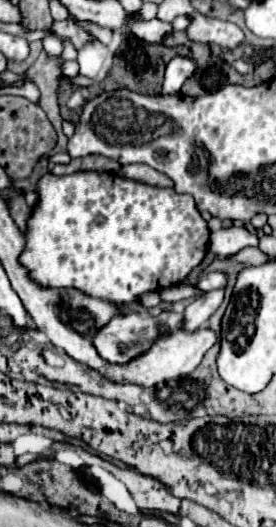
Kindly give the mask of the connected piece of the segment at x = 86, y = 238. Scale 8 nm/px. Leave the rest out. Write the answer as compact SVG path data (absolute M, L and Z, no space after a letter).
M47 172L45 176L41 176L37 180L35 186L37 192L37 202L31 206L31 216L27 218L27 230L25 230L25 248L19 256L21 266L29 272L29 278L37 284L41 284L43 288L77 288L87 296L93 298L101 298L107 302L115 302L115 304L131 304L131 302L139 302L141 294L145 292L155 292L161 288L169 288L169 286L177 286L181 284L189 272L199 266L205 258L207 246L209 246L209 228L207 222L201 218L197 206L193 204L193 196L189 194L179 194L173 188L159 188L159 186L149 186L143 182L135 182L129 180L121 174L115 172L73 172L73 174L65 174L65 176L55 176L51 172Z

